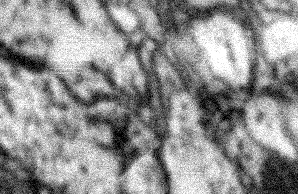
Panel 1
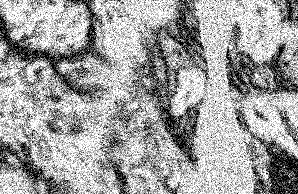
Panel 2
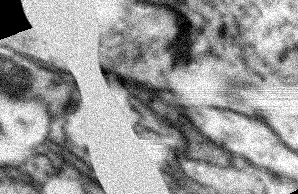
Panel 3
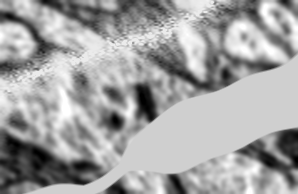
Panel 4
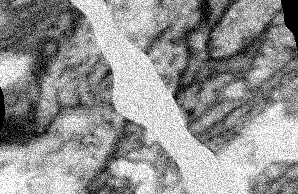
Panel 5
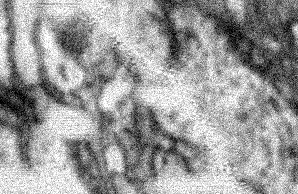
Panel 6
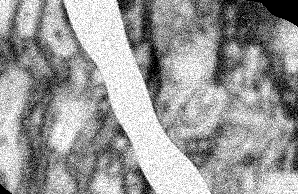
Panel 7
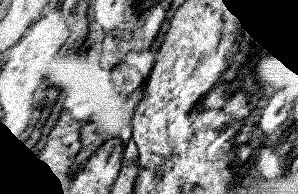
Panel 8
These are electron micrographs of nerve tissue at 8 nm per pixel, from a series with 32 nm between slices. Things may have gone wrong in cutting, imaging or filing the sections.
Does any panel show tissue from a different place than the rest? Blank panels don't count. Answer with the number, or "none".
none

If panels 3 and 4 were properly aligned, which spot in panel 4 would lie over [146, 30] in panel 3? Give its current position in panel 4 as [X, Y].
[201, 181]

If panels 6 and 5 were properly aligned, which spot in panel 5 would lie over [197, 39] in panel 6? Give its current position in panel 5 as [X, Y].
[61, 90]

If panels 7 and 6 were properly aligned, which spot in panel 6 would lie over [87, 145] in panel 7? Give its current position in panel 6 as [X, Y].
[139, 159]

